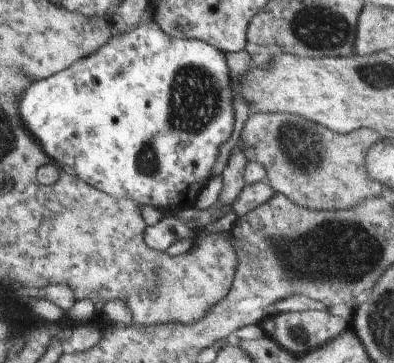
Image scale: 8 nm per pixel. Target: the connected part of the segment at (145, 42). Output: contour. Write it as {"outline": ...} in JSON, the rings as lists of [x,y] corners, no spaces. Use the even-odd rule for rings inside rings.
{"outline":[[[141,21],[135,28],[115,35],[111,40],[93,52],[87,58],[77,60],[73,66],[52,74],[50,77],[35,80],[23,92],[19,106],[19,114],[25,128],[36,137],[42,149],[60,167],[67,164],[81,180],[93,185],[93,188],[114,196],[117,200],[132,200],[140,205],[155,206],[165,212],[193,207],[198,194],[205,188],[213,174],[213,166],[217,164],[217,152],[221,152],[221,144],[225,144],[233,134],[235,124],[235,110],[233,110],[233,90],[235,80],[232,78],[231,68],[227,64],[227,53],[215,44],[207,44],[205,40],[189,40],[169,38],[158,24]]]}

